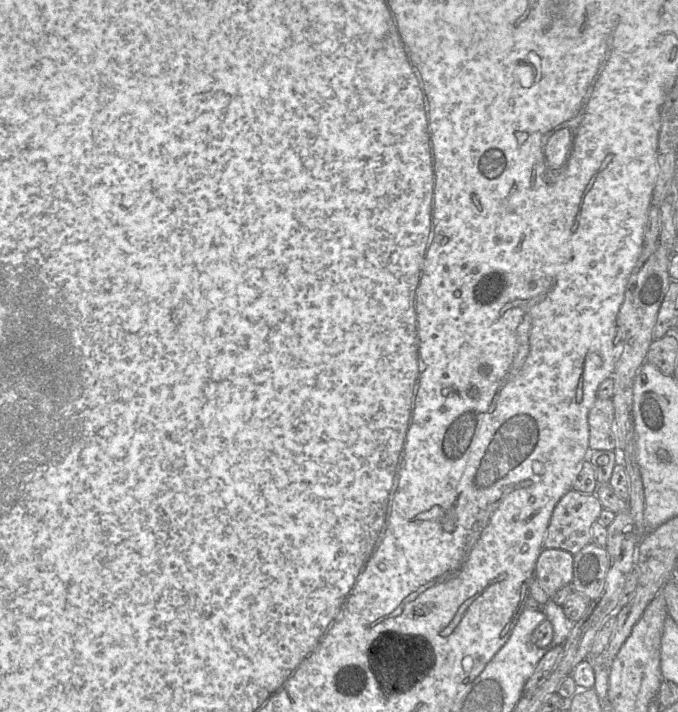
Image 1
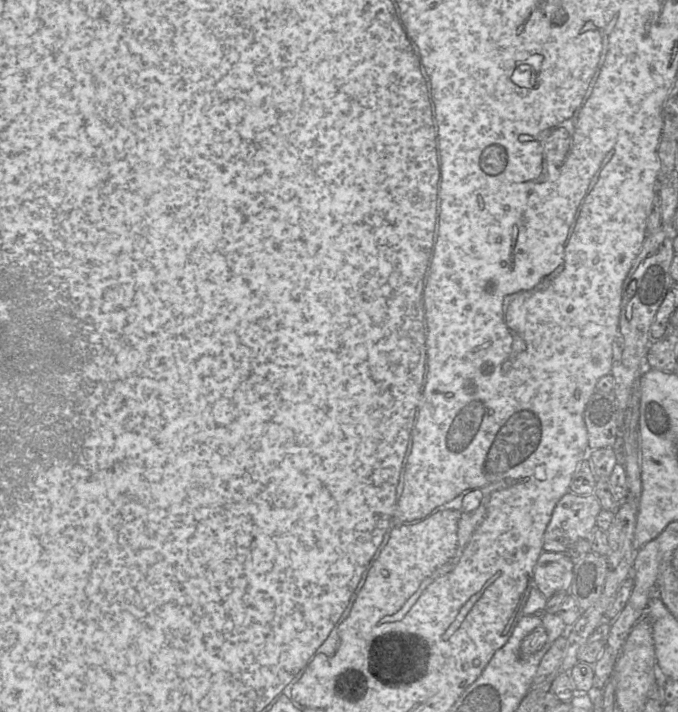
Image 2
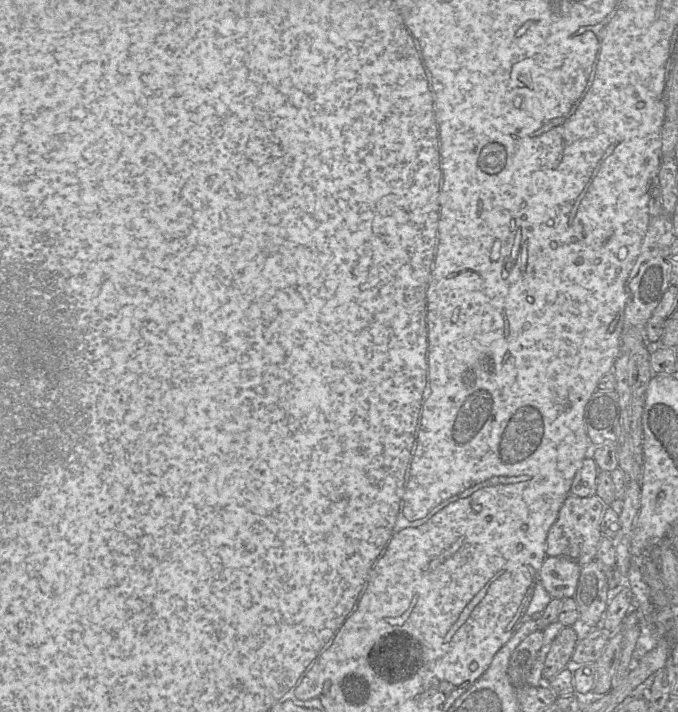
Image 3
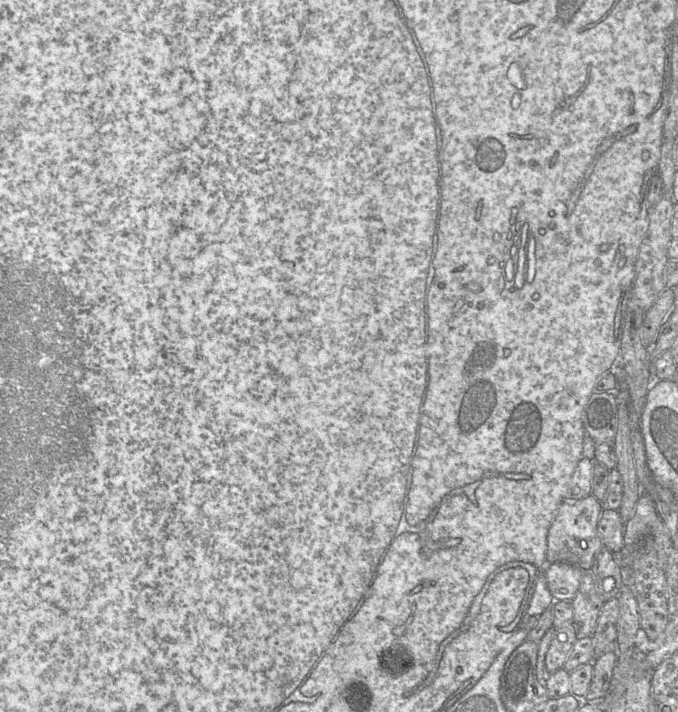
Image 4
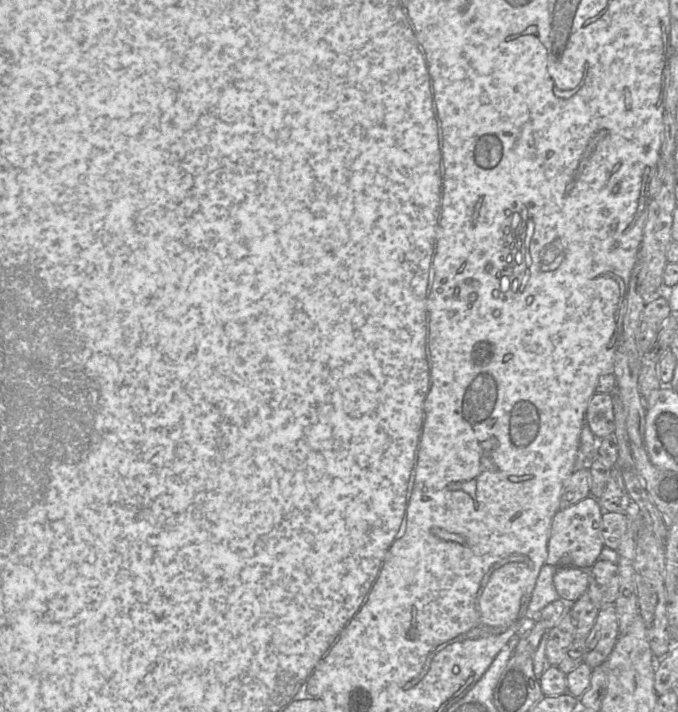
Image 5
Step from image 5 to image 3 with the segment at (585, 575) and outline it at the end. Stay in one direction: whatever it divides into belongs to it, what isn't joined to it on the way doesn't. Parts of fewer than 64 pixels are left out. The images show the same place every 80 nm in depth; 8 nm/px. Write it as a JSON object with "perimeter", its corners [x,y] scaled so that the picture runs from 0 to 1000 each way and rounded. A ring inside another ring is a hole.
{"perimeter":[[[807,781],[796,799],[795,816],[814,840],[848,836],[857,795],[835,782]]]}

